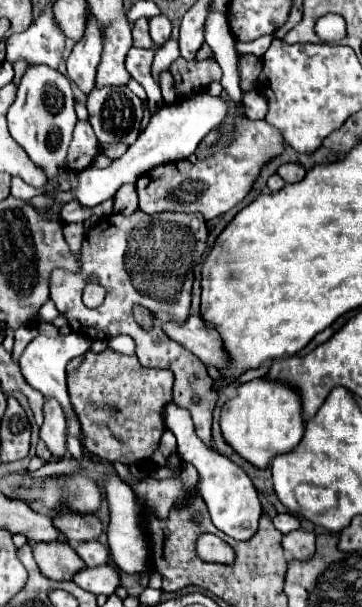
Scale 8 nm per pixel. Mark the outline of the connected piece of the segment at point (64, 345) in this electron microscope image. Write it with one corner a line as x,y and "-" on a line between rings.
69,333
65,337
57,337
57,339
51,339
51,337
45,337
45,335
37,335
23,351
21,359
19,359
19,365
21,365
21,373
25,377
25,381
37,389
39,393
43,393
45,397
51,397
51,399
57,399
59,405
63,407
63,413
67,417
67,435
69,437
75,437
75,439
83,439
83,431
81,431
81,423
77,419
77,413
71,405
71,399
69,399
69,393
67,393
67,379
65,379
65,365
69,363
69,359
77,357
77,355
83,355
85,351
89,351
91,347
91,339
85,339
85,335
79,335
79,333

